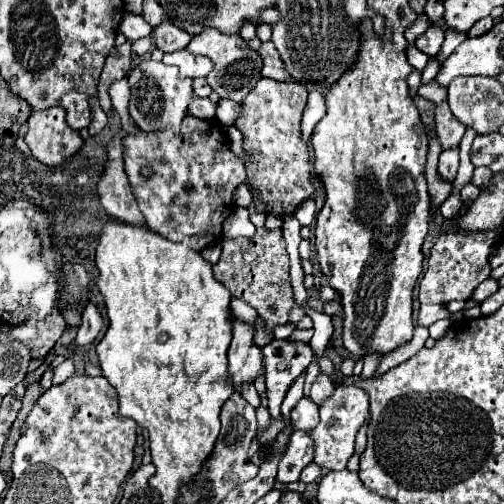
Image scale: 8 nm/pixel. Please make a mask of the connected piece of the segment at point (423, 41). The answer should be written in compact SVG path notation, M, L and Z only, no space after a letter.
M429 26L429 28L415 40L415 46L417 46L421 52L425 52L427 56L433 58L433 56L441 50L443 40L445 40L443 28L439 28L439 26Z

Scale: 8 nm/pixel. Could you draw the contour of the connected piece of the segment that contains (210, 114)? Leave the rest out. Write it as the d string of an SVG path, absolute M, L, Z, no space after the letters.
M193 98L191 104L189 104L191 116L201 118L201 120L213 120L215 110L217 110L217 106L209 98Z

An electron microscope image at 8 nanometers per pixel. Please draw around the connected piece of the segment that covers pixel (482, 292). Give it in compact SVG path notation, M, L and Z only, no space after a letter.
M487 278L487 280L485 280L485 282L475 290L473 300L481 304L485 298L489 298L491 294L495 294L495 292L497 292L497 288L499 288L499 280L495 280L495 278Z

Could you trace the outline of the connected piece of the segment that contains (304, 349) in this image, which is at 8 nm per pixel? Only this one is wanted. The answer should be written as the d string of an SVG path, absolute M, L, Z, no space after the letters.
M271 340L263 348L263 366L265 366L265 386L269 413L279 418L281 402L291 388L291 384L301 376L313 360L313 352L305 342L287 342Z

